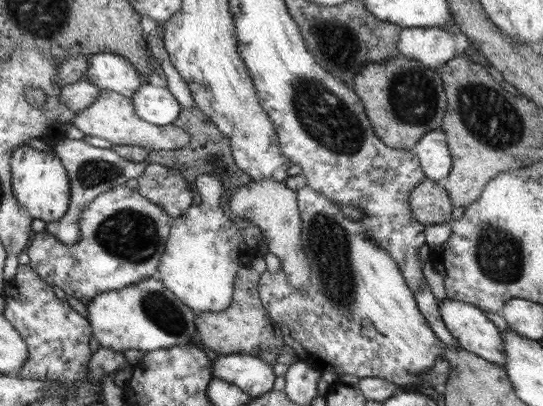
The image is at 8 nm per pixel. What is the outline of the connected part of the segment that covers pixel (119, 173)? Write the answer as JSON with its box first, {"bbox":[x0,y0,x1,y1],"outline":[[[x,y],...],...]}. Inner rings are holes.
{"bbox":[46,137,147,244],"outline":[[[64,137],[56,142],[54,152],[68,170],[70,184],[72,185],[72,203],[66,215],[58,222],[46,223],[46,232],[54,237],[60,238],[66,244],[76,244],[82,236],[80,233],[80,216],[88,203],[93,203],[98,196],[116,188],[126,185],[130,179],[138,179],[142,172],[147,168],[147,164],[142,162],[130,162],[124,160],[112,149],[94,147],[83,139],[68,139]]]}

